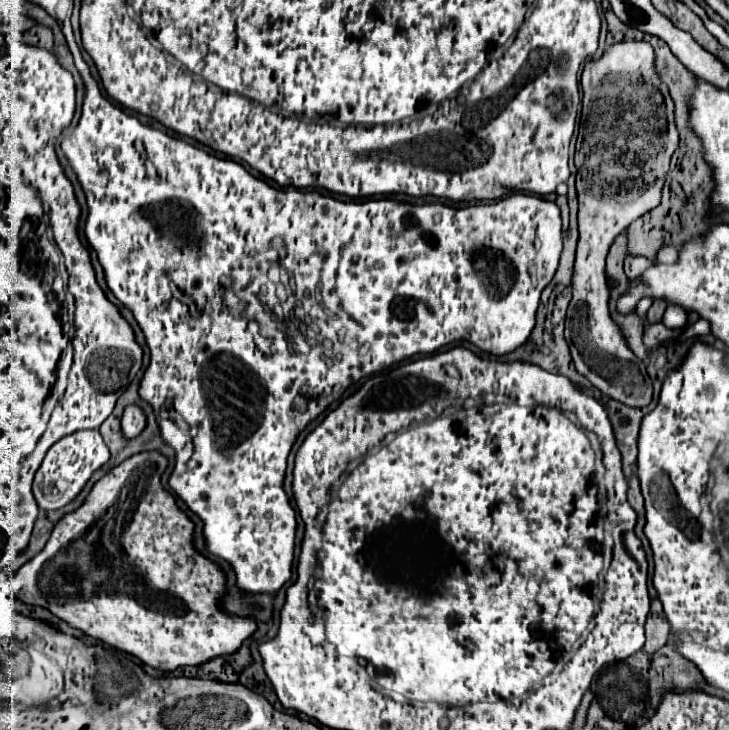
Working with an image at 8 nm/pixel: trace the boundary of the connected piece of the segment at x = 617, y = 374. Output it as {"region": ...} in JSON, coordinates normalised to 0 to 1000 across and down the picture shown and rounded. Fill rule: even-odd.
{"region":[[[845,58],[831,66],[826,79],[807,82],[796,107],[798,115],[798,156],[796,184],[790,192],[787,227],[793,230],[790,263],[793,263],[793,340],[785,373],[785,411],[776,427],[776,468],[785,482],[790,510],[804,515],[829,542],[853,551],[864,559],[883,559],[894,548],[894,521],[881,493],[875,493],[859,474],[850,449],[842,444],[834,427],[834,389],[829,375],[829,356],[842,326],[856,318],[870,301],[897,288],[908,274],[908,255],[916,238],[919,216],[930,203],[930,178],[925,167],[925,137],[916,129],[914,115],[905,110],[897,88],[897,66],[889,58]],[[812,263],[826,274],[834,274],[834,285],[807,285],[804,266]]]}

